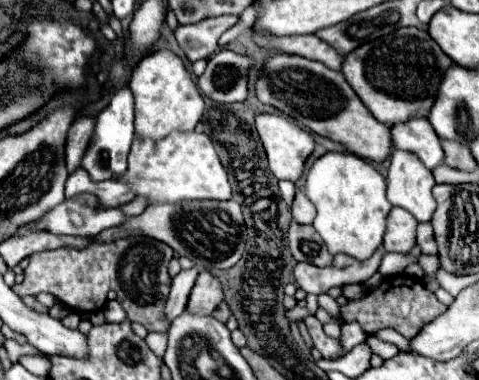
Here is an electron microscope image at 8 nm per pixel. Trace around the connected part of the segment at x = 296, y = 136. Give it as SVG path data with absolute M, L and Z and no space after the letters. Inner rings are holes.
M264 112L264 114L256 116L256 130L258 130L260 140L264 144L264 150L266 150L268 158L270 158L270 162L268 162L270 164L270 172L278 180L292 180L292 182L296 182L302 176L306 158L314 150L314 140L312 140L310 132L306 132L300 126L296 126L292 120L280 116L280 114L272 114L272 112Z

